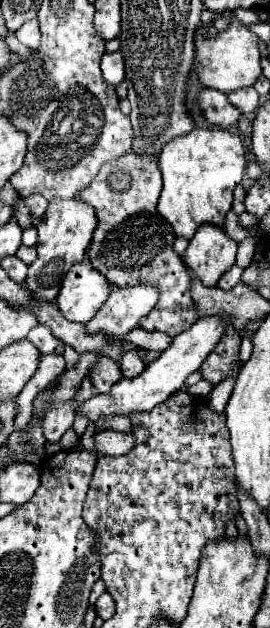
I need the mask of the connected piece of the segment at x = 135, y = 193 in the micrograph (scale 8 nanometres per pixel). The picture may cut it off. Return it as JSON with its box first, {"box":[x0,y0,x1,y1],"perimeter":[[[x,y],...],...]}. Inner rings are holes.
{"box":[75,152,199,336],"perimeter":[[[127,152],[125,156],[105,162],[95,176],[95,180],[75,194],[75,200],[81,200],[93,206],[97,214],[97,228],[93,230],[91,244],[87,248],[87,260],[93,270],[97,270],[109,284],[115,286],[135,286],[135,284],[153,284],[159,290],[159,300],[155,308],[139,322],[139,328],[147,332],[163,332],[167,336],[177,336],[187,330],[199,314],[191,298],[191,276],[177,252],[173,250],[175,234],[163,216],[157,212],[157,198],[161,192],[161,168],[159,156],[143,156]],[[111,170],[127,170],[131,174],[131,188],[127,192],[115,194],[109,190],[107,176]]]}

